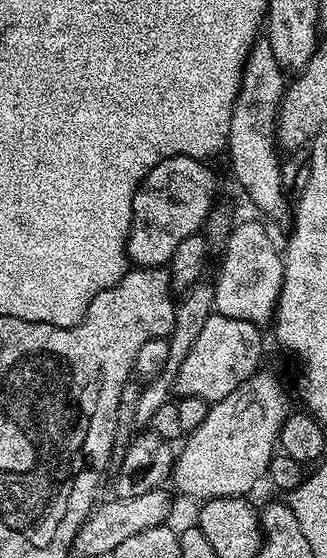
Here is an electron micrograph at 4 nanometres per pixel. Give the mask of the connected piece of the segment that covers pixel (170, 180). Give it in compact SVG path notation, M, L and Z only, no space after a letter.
M187 155L163 159L144 178L131 200L130 236L127 239L127 256L136 267L162 267L172 258L173 250L189 236L196 235L203 226L209 210L217 199L215 176L201 160Z

